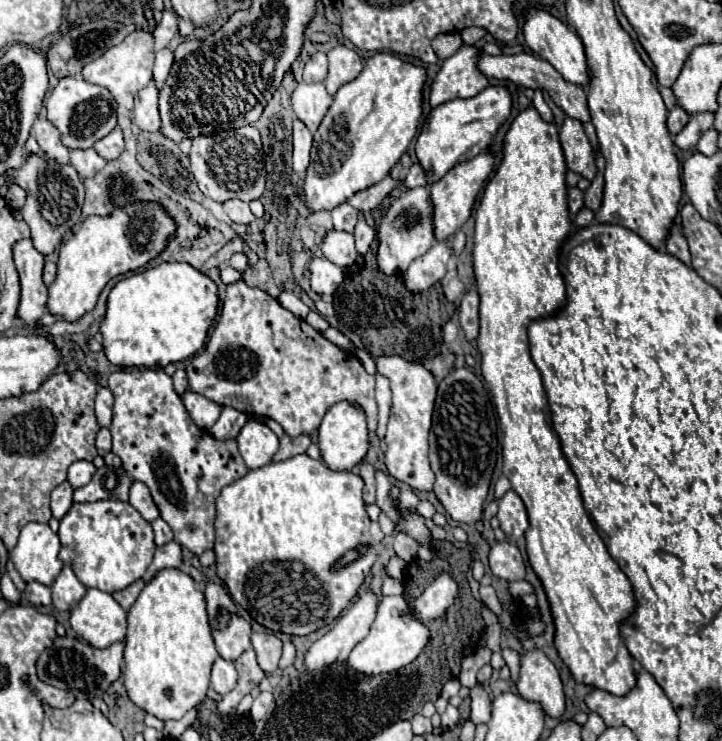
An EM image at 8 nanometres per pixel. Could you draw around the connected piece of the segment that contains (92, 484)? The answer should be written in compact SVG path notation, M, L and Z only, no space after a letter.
M105 465L95 471L93 479L87 485L75 489L75 503L95 503L101 499L127 501L129 487L131 479L123 469Z

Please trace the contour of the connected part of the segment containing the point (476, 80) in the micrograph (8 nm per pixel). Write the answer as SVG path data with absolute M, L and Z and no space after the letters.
M461 45L461 49L443 61L431 85L431 107L437 107L451 99L475 97L489 85L489 79L477 71L477 55L483 51L475 45Z

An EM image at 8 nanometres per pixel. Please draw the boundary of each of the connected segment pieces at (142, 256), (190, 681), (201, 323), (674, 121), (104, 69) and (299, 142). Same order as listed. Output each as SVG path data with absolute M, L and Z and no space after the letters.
M133 203L123 209L115 209L113 215L109 217L87 217L81 225L81 229L67 241L63 241L59 249L59 261L57 261L57 277L49 285L49 301L47 301L47 311L63 321L79 321L85 313L93 311L99 299L99 293L103 287L117 275L135 271L143 265L147 265L149 259L157 257L169 237L175 231L175 223L167 217L167 213L157 205L157 203Z
M161 569L139 593L137 601L127 613L127 637L123 660L123 685L129 693L129 699L145 709L147 713L167 721L181 719L189 709L199 705L209 687L211 665L217 659L217 649L213 647L213 637L206 611L203 593L197 589L191 575L181 569Z
M159 263L143 273L121 279L109 293L107 313L101 323L103 351L117 367L149 367L159 369L169 363L185 361L203 349L209 327L215 321L219 307L219 291L211 277L189 267L189 263Z
M675 105L675 107L669 111L669 115L667 115L669 133L671 133L671 135L677 135L677 133L685 127L687 121L689 121L689 113L687 113L681 105Z
M133 31L125 41L107 49L93 63L87 63L83 67L83 77L89 83L97 83L97 85L107 87L113 93L113 97L117 99L119 105L123 105L127 109L133 109L133 99L135 99L137 91L143 89L149 83L149 79L153 77L151 75L153 61L155 61L153 45L155 45L155 41L153 41L153 35L149 31Z
M299 119L293 121L292 137L292 167L295 173L305 173L309 167L309 155L311 155L311 133Z

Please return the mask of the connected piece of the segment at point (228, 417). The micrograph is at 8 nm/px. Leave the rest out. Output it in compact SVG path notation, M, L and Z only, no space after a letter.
M223 407L221 417L217 419L217 423L209 429L209 433L215 439L235 439L237 433L241 431L241 427L247 423L247 415L233 409L233 407Z

